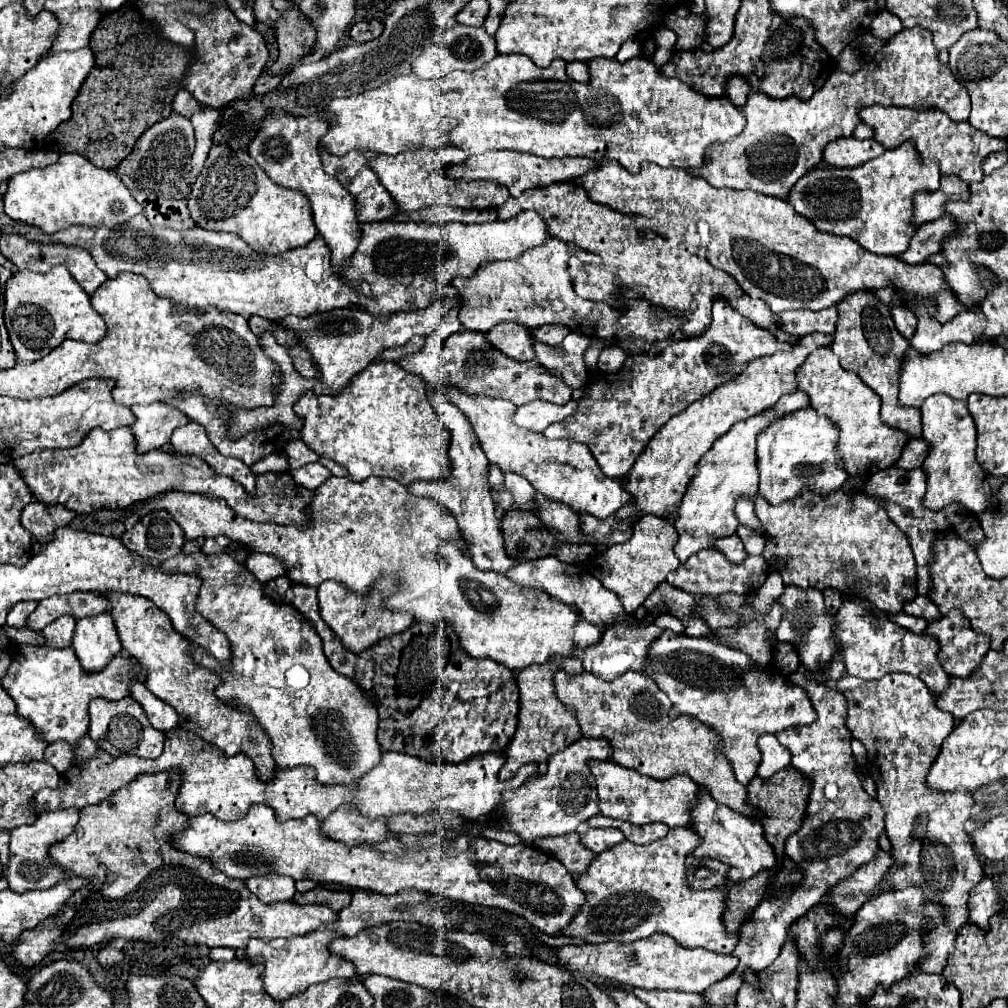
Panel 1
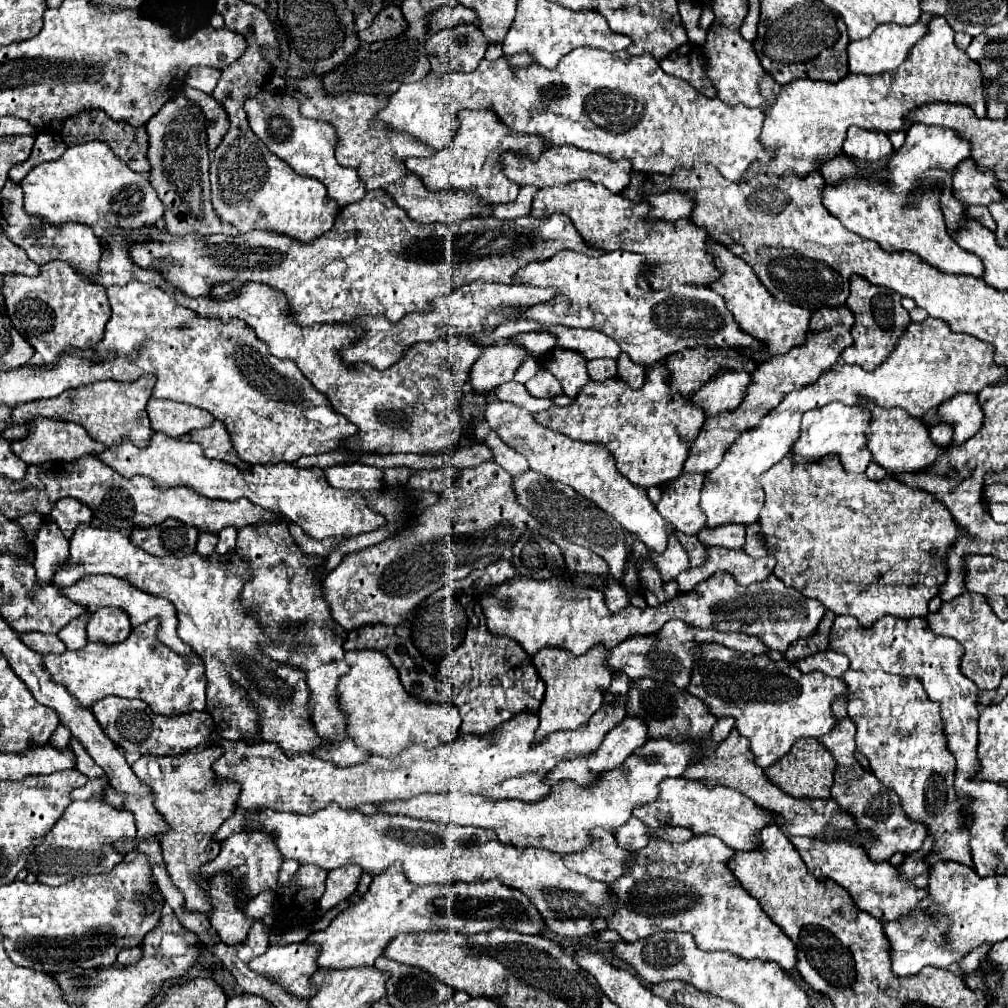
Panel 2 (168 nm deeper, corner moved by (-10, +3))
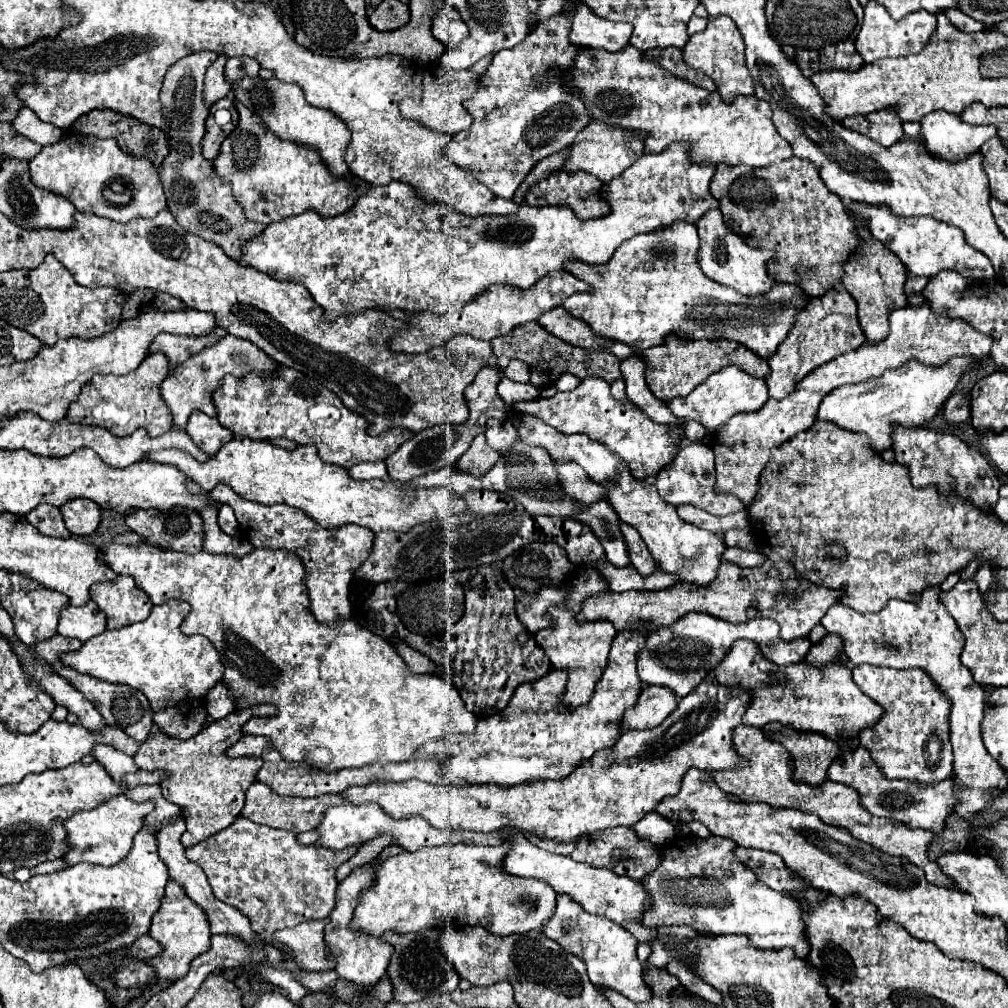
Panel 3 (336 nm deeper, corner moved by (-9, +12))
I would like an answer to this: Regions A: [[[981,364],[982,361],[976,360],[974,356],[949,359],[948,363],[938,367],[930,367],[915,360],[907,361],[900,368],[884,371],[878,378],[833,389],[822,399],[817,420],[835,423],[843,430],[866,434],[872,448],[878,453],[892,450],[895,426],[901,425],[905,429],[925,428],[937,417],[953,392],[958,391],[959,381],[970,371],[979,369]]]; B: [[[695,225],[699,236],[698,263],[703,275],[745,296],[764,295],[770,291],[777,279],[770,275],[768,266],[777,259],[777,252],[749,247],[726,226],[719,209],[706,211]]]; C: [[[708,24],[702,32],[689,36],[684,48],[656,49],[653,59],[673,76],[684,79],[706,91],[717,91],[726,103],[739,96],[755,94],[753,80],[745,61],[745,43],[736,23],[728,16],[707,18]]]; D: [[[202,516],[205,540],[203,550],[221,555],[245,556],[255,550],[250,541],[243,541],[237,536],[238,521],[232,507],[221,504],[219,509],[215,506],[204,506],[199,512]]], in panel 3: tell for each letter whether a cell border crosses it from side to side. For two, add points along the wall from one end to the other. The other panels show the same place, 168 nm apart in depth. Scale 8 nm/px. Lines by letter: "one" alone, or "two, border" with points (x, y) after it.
A: one
B: one
C: two, border (681, 50), (683, 61), (687, 65), (703, 72), (713, 82), (717, 90)
D: two, border (218, 509), (216, 516), (217, 525), (227, 534), (236, 536)

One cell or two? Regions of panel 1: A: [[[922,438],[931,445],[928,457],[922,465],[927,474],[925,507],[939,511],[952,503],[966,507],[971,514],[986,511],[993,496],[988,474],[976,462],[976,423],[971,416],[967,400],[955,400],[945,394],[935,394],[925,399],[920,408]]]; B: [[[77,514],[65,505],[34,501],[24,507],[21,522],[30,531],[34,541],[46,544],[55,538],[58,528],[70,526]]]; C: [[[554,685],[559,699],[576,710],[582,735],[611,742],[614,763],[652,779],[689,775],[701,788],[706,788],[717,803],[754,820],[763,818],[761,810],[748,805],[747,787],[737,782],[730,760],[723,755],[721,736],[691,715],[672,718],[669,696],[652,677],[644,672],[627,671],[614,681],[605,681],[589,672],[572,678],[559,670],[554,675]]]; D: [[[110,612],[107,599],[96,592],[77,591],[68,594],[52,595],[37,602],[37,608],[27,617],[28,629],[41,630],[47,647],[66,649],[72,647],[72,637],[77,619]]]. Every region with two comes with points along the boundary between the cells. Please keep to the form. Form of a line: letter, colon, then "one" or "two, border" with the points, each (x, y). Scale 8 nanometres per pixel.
A: one
B: one
C: one
D: two, border (76, 619), (70, 614), (63, 614), (41, 630)

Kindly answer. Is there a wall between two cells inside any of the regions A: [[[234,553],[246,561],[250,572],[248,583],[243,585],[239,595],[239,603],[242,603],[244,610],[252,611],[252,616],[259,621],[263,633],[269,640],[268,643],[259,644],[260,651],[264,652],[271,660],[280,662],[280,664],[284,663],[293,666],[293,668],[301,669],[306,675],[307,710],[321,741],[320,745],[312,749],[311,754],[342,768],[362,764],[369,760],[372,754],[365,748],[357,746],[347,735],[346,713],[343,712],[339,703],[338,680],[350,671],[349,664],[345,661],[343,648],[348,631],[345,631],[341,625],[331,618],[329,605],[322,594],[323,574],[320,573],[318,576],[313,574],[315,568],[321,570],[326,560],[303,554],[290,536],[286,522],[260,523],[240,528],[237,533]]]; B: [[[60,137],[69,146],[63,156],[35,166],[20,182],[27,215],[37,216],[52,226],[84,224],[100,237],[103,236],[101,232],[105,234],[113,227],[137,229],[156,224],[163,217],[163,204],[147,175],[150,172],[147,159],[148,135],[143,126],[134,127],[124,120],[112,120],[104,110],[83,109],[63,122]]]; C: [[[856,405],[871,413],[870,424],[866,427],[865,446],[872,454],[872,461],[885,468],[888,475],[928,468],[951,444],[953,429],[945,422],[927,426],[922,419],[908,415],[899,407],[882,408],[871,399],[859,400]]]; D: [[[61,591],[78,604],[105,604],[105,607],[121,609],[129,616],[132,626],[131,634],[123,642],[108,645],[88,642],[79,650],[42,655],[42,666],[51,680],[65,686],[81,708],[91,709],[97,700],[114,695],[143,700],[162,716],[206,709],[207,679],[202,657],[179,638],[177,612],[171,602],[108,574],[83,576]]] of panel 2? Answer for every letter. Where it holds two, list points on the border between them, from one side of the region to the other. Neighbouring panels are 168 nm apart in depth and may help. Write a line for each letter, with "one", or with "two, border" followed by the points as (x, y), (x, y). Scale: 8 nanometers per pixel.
A: one
B: two, border (69, 146), (94, 139), (103, 141), (134, 171), (146, 174)
C: two, border (929, 426), (927, 429), (930, 438), (945, 449)
D: two, border (132, 629), (153, 618), (157, 622), (155, 637), (161, 643), (178, 655), (195, 655)

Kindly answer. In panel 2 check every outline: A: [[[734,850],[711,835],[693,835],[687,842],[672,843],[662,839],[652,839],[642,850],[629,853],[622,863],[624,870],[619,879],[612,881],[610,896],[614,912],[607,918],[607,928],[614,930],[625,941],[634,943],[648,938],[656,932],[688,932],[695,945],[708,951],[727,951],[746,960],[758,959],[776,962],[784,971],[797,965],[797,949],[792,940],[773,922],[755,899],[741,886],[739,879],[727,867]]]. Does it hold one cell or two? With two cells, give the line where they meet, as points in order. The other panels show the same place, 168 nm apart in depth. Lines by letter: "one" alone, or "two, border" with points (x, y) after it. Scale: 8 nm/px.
A: one

